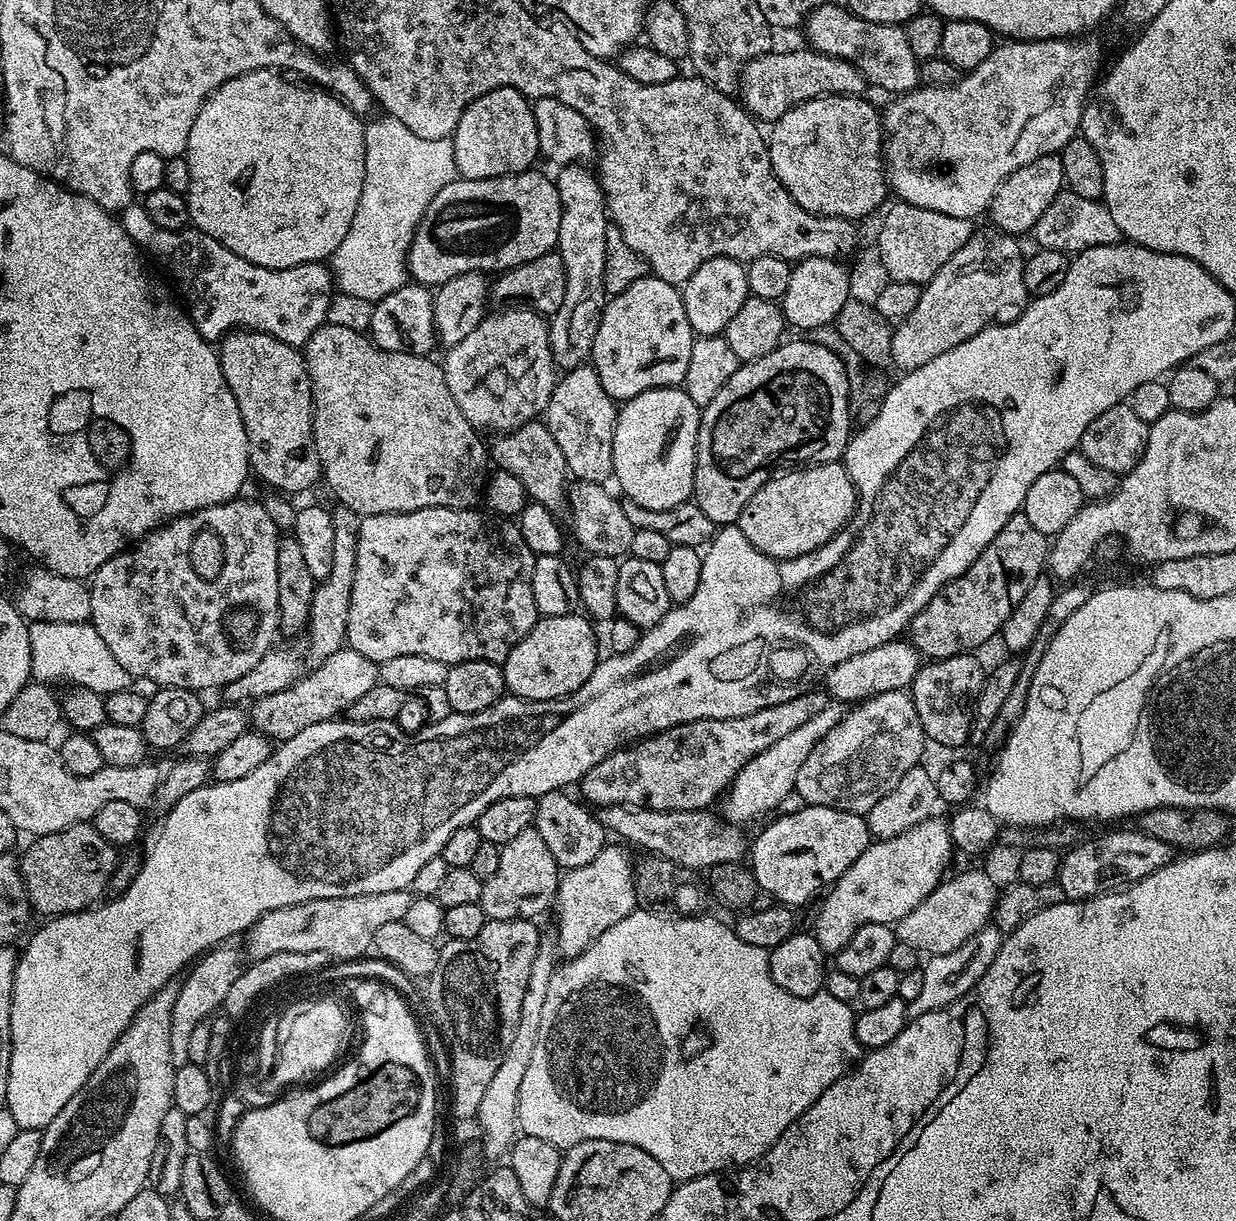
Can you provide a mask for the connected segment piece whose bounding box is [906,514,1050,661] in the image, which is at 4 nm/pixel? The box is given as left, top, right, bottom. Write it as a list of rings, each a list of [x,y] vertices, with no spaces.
[[[1024,515],[1011,516],[972,565],[958,578],[946,582],[946,586],[914,614],[906,629],[908,643],[929,661],[975,653],[975,648],[982,647],[999,633],[1014,606],[1022,602],[1026,590],[1030,590],[1045,571],[1049,547],[1049,537],[1043,536]]]

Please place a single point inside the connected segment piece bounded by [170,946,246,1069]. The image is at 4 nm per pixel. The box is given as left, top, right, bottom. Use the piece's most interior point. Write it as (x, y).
(204, 990)

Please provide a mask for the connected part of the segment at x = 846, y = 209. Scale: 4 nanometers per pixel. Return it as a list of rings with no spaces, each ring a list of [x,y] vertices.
[[[819,96],[813,100],[802,102],[790,110],[786,110],[786,114],[782,114],[774,121],[771,128],[772,133],[769,131],[766,139],[772,169],[774,170],[774,174],[782,182],[782,186],[786,186],[790,198],[794,198],[794,202],[798,202],[798,206],[802,206],[802,210],[813,212],[815,216],[840,216],[844,220],[856,222],[859,221],[859,216],[870,215],[887,196],[890,196],[890,185],[884,163],[884,126],[882,116],[878,108],[876,112],[875,106],[868,101],[868,98],[858,96]]]

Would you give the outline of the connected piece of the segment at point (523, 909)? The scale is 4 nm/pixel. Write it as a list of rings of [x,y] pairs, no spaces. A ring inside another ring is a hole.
[[[534,826],[527,828],[510,842],[500,845],[498,871],[490,874],[490,878],[484,881],[484,889],[479,903],[489,920],[532,920],[537,918],[536,916],[542,915],[547,908],[549,911],[553,907],[561,875],[562,870],[554,862],[554,854],[550,854],[550,849],[546,847],[542,834],[538,834],[538,830]]]

